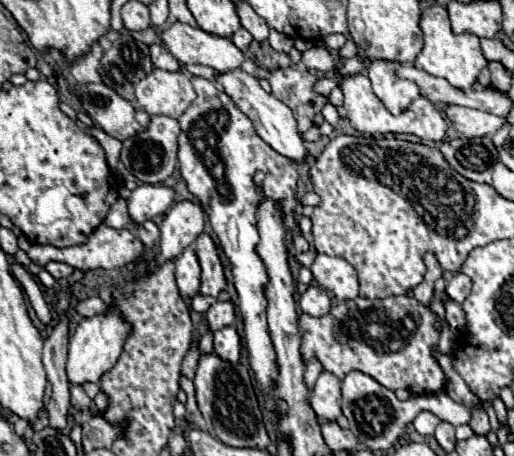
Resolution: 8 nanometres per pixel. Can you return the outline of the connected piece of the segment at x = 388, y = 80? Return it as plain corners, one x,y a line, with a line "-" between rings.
372,61
368,69
368,77
372,81
374,95
384,103
384,107
398,115
410,107
410,101
420,97
418,87
412,81
404,81
396,77
396,63
392,61

